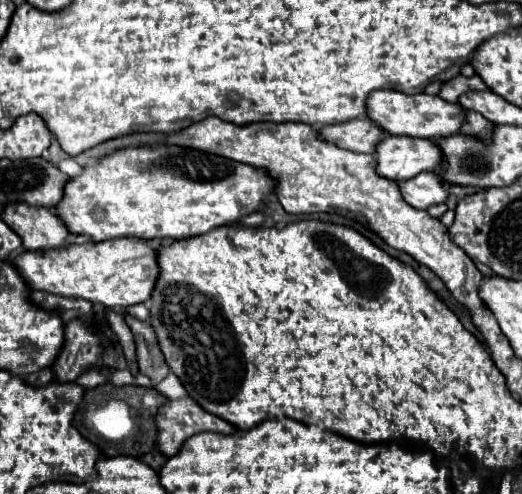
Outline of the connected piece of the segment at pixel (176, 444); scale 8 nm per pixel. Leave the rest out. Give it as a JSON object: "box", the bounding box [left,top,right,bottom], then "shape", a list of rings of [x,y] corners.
{"box":[155,398,235,458],"shape":[[[193,398],[169,400],[161,406],[155,414],[157,424],[157,448],[163,456],[171,458],[183,446],[187,438],[199,432],[219,432],[231,434],[235,428],[225,422],[223,418],[215,418],[213,414],[205,412]]]}

